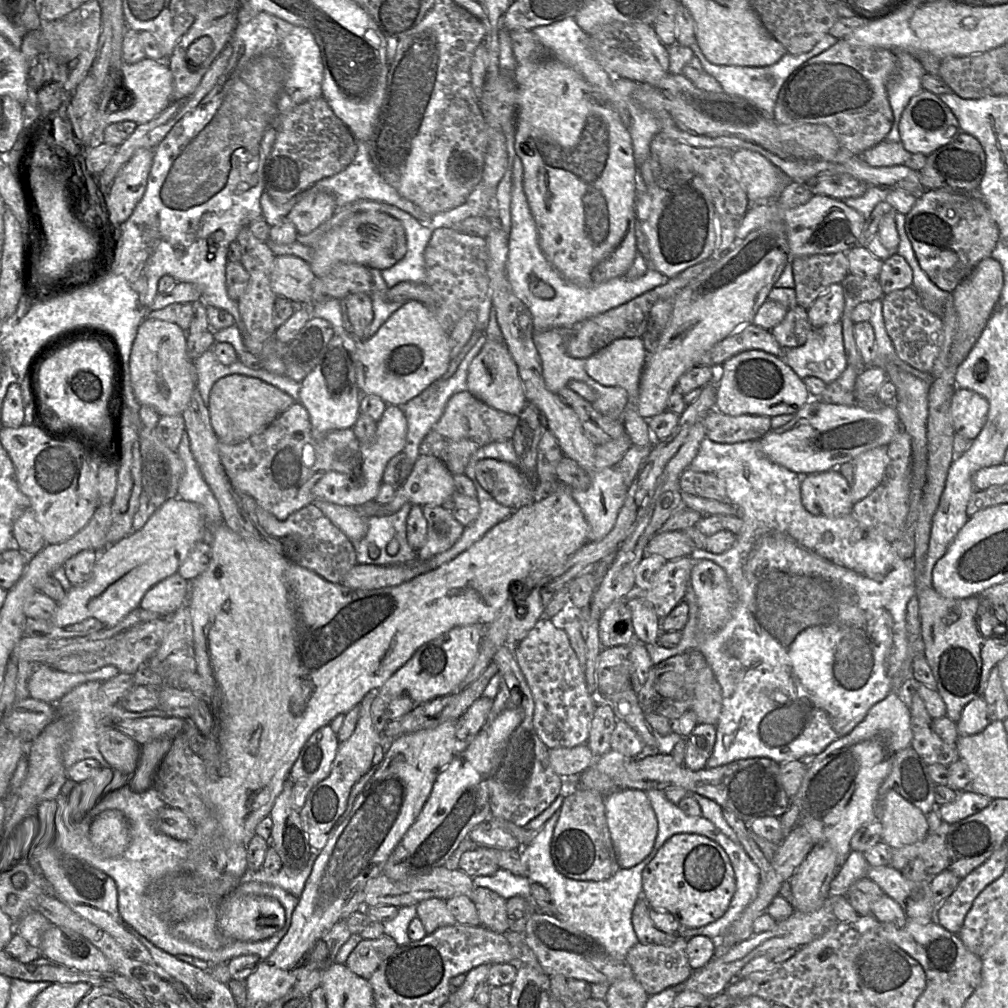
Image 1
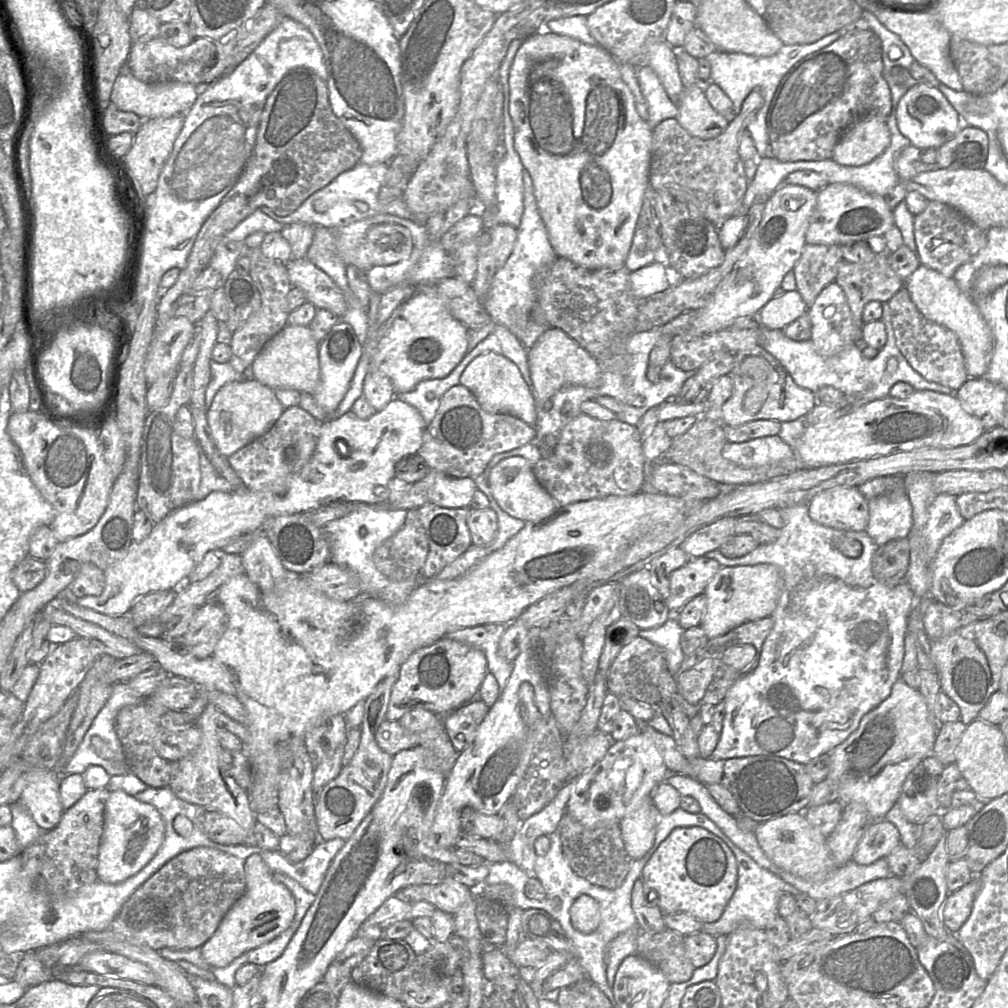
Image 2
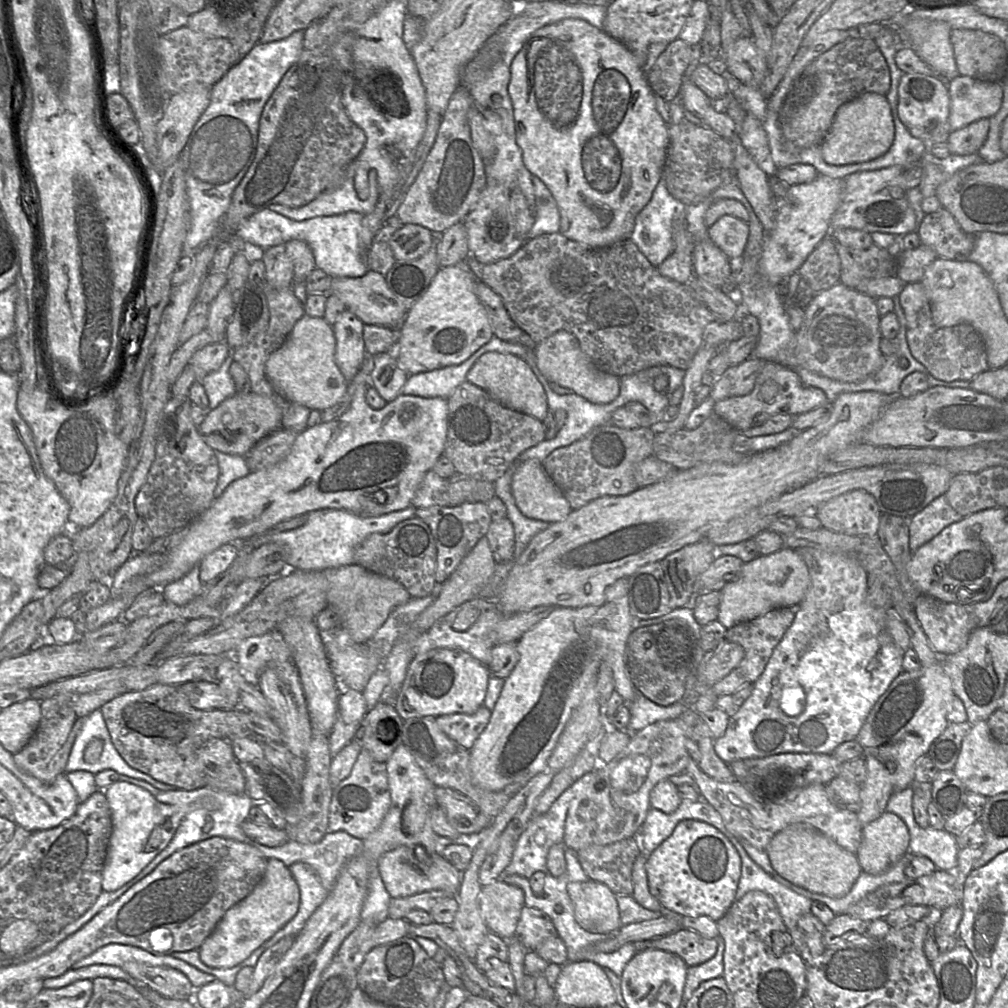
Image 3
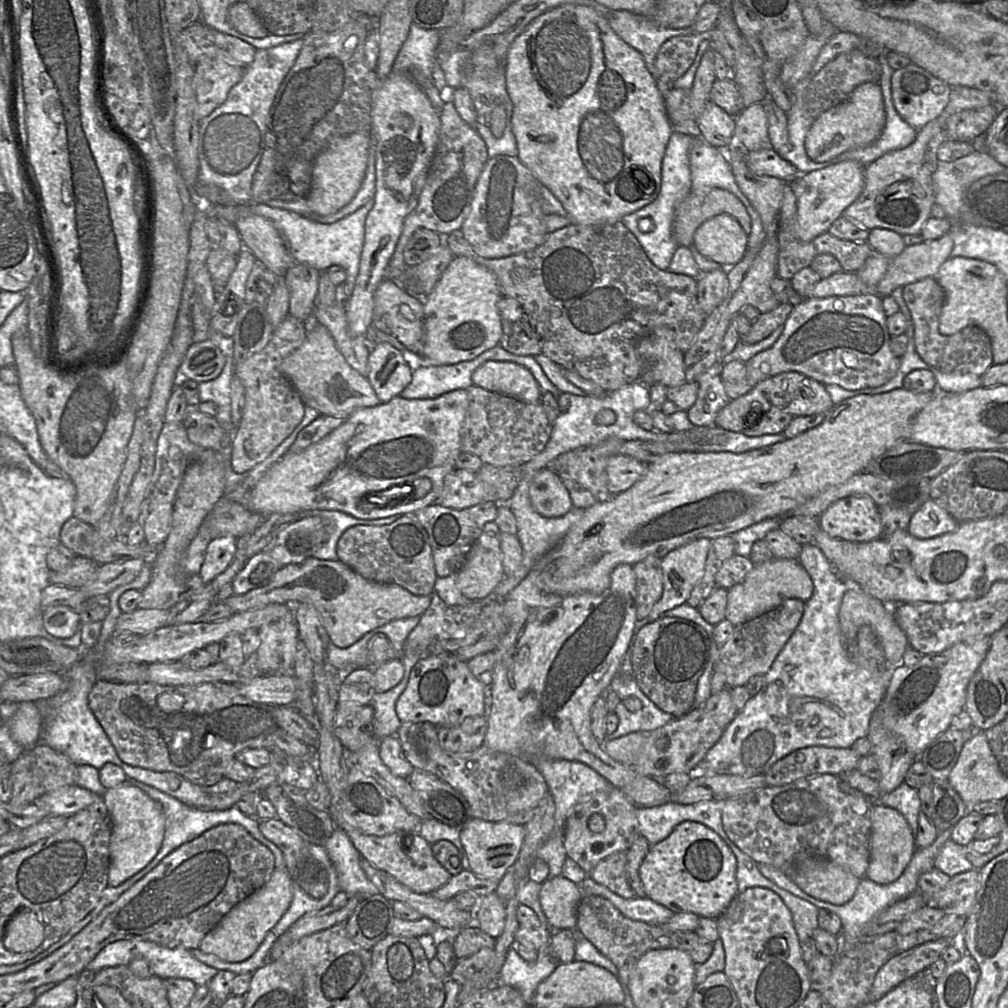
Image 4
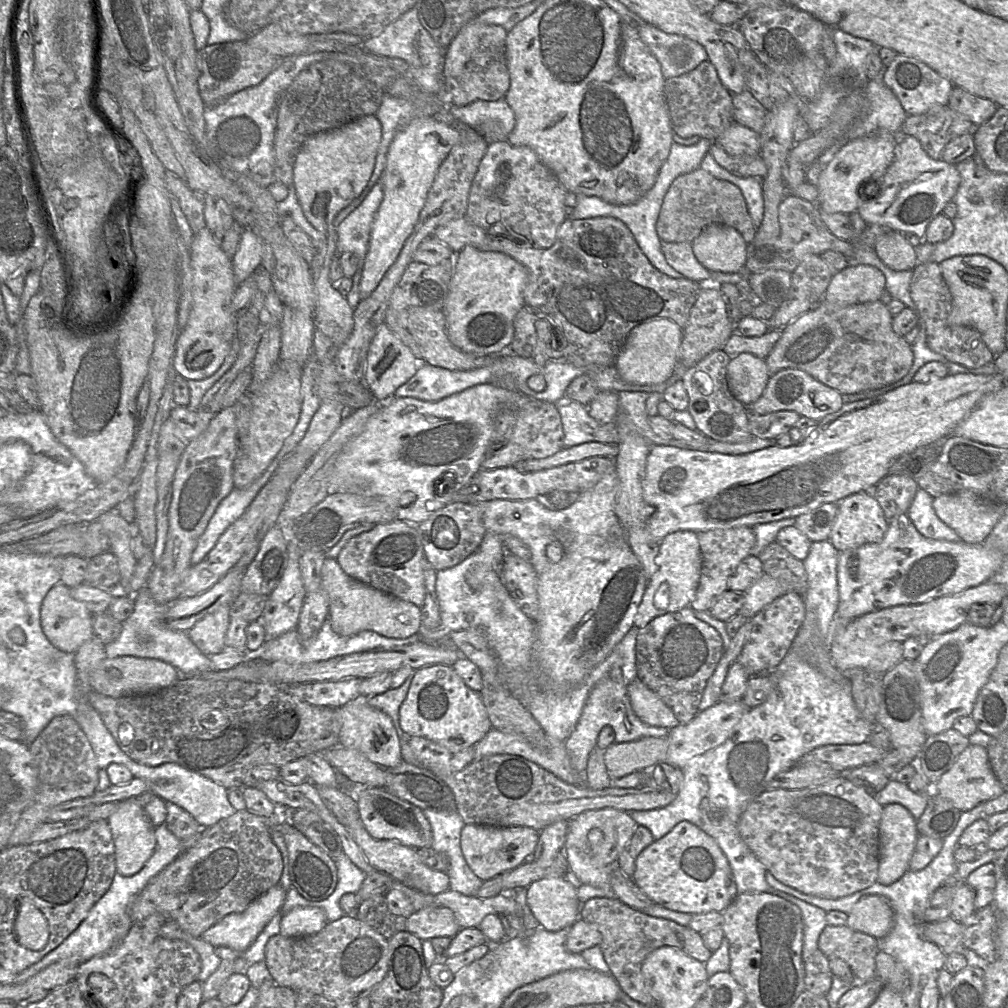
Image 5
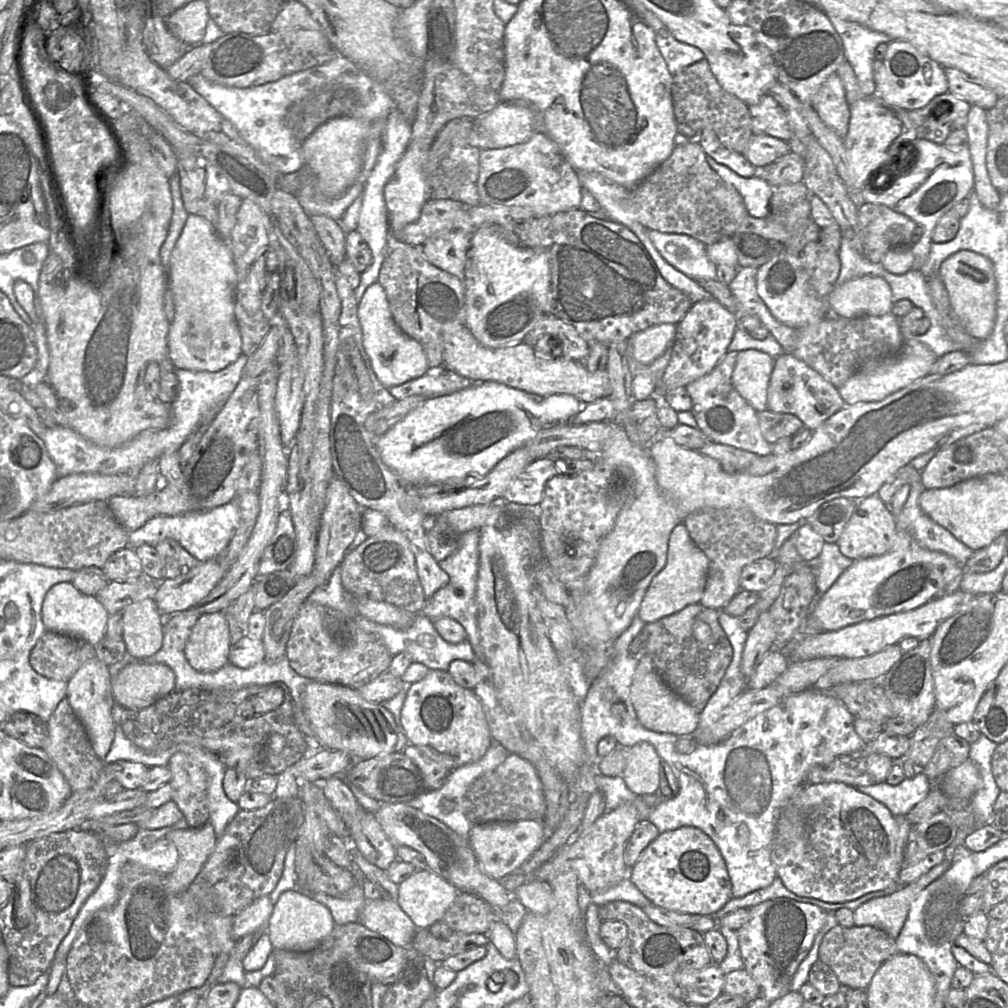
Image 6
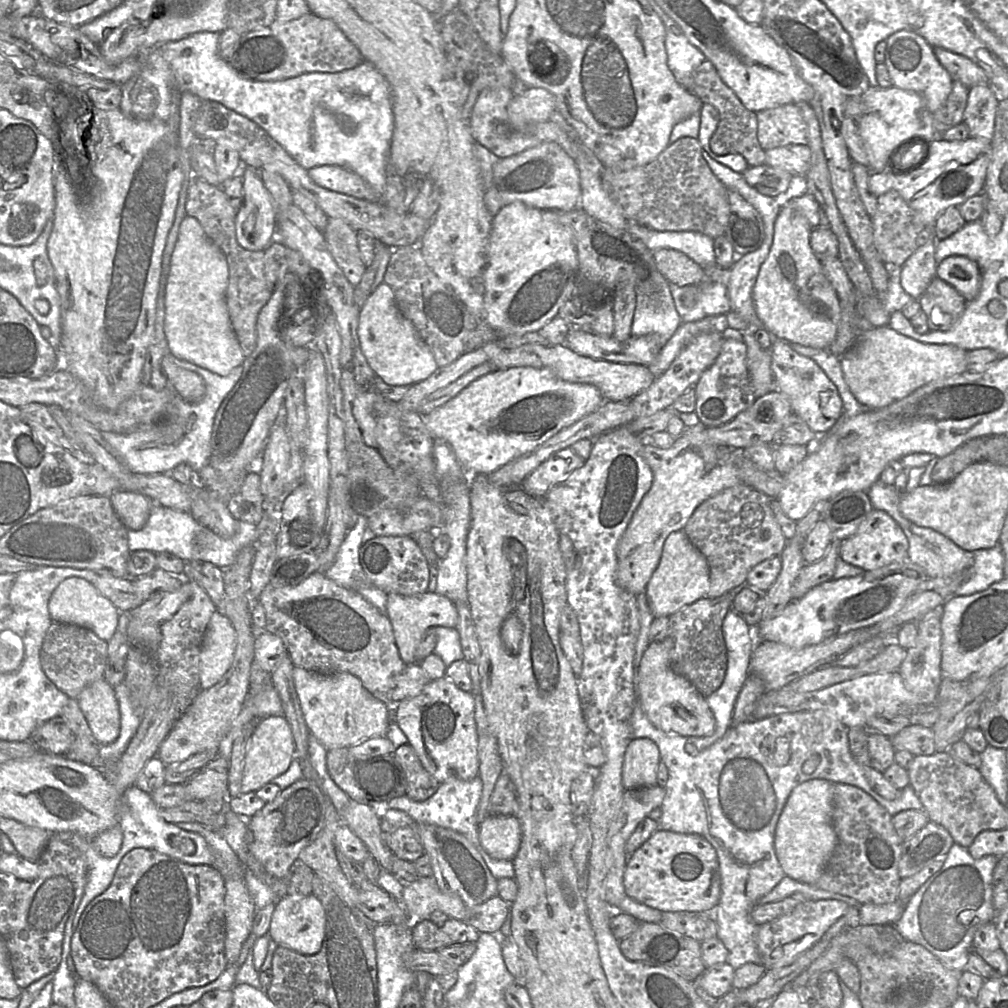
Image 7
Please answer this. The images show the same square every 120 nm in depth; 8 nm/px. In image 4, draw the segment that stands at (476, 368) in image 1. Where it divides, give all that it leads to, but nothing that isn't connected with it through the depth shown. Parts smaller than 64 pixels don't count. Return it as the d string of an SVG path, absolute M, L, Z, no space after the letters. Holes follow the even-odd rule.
M489 360L472 374L473 385L508 395L526 403L541 401L543 392L531 372L522 365Z

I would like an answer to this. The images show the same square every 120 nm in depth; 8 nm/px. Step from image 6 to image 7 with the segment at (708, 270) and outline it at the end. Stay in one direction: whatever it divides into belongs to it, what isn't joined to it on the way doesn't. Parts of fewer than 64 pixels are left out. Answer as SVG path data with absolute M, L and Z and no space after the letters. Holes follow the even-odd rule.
M628 221L627 231L641 240L650 252L674 249L684 253L704 270L716 265L713 239L695 231L655 231Z

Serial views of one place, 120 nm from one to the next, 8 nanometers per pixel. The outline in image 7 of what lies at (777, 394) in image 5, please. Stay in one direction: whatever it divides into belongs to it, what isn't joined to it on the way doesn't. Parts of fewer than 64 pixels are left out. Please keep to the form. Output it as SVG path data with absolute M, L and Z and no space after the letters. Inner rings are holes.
M774 338L770 354L774 388L788 396L792 412L817 436L825 435L843 413L843 402L836 386L815 361L798 354L784 340Z

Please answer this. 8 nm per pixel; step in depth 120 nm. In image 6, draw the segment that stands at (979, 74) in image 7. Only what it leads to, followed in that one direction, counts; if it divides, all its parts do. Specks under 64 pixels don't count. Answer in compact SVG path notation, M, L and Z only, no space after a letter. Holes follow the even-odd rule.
M944 68L948 81L948 92L965 100L971 106L979 106L986 111L993 108L998 100L998 95L980 85L962 71L955 68Z

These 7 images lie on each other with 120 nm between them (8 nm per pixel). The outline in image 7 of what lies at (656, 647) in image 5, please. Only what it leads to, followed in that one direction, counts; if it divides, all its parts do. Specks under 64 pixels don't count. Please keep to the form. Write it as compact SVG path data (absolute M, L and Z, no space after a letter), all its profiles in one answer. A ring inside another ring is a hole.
M731 591L714 598L703 597L669 617L670 637L674 641L670 656L671 667L705 698L721 686L726 674L727 648L722 624L725 616L732 609L735 593L736 591Z

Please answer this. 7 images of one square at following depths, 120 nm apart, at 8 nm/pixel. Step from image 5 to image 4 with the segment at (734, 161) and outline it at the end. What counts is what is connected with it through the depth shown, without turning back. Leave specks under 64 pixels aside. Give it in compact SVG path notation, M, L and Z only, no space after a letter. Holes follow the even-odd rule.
M771 146L750 151L747 165L755 174L776 177L787 182L791 182L799 175L796 167L778 155Z

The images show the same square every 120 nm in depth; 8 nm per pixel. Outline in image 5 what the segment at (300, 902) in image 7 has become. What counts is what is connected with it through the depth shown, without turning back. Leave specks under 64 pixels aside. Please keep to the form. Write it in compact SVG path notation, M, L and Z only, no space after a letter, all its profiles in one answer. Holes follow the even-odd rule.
M319 907L295 908L282 916L279 934L288 937L309 936L321 931L327 923L325 911Z

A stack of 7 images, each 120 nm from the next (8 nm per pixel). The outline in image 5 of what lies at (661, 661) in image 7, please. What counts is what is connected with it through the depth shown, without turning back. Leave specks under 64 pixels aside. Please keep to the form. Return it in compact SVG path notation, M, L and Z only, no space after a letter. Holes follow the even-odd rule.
M638 677L627 690L634 713L645 724L667 729L680 724L671 709Z

